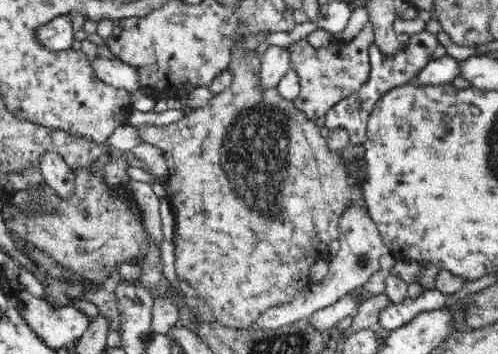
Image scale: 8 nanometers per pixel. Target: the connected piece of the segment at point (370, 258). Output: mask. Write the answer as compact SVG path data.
M351 201L342 214L339 221L339 241L340 250L336 256L331 256L328 275L318 283L309 284L306 290L301 290L290 304L265 311L252 328L278 329L292 322L308 319L314 312L338 303L346 292L363 286L370 276L381 270L380 258L386 251L385 245L376 223L371 220L365 205L360 205L360 201Z

